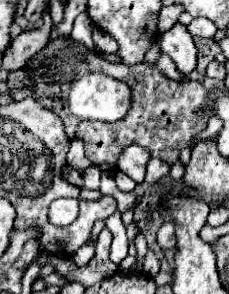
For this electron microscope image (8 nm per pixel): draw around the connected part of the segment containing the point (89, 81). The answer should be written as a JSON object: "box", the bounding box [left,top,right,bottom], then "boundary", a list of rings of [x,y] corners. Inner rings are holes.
{"box":[68,73,130,121],"boundary":[[[88,73],[72,83],[68,93],[68,109],[80,119],[116,121],[126,115],[130,107],[130,89],[126,83]]]}

